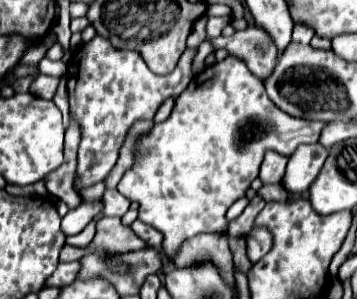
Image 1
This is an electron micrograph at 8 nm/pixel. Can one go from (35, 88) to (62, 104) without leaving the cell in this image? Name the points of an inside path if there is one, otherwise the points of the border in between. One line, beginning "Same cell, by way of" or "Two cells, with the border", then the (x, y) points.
Two cells, with the border (52, 100), (56, 94), (57, 86), (59, 85), (59, 78)

